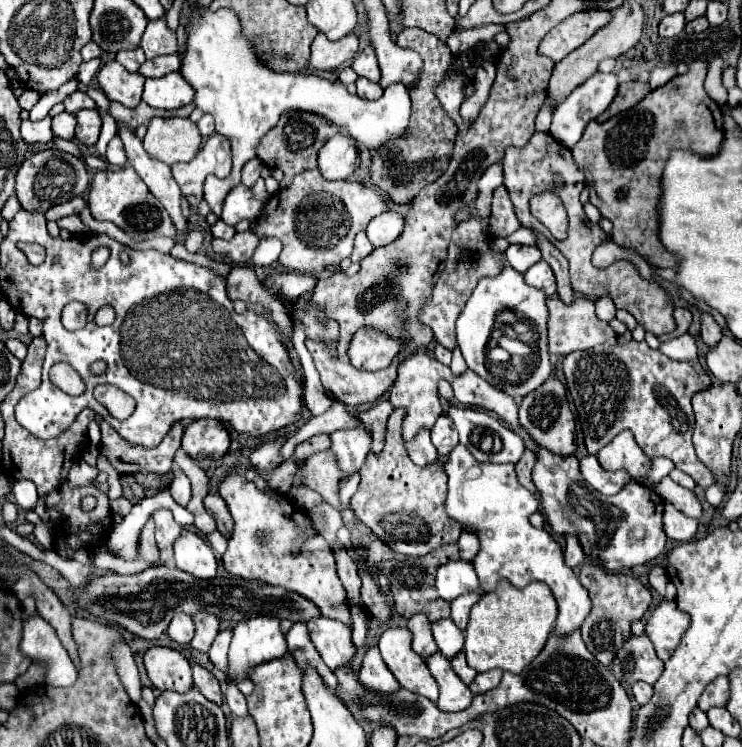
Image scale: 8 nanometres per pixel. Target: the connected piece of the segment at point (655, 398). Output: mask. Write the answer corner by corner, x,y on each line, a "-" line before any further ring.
630,340
626,344
570,352
562,368
590,454
598,454
598,450
622,430
632,430
636,444
648,458
670,458
676,468
690,474
700,488
716,484
714,472
698,460
692,446
694,410
690,400
700,390
700,382
688,362
670,360
644,340

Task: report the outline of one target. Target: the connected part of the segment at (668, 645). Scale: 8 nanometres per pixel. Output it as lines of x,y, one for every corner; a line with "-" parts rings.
660,602
646,622
646,636
652,640
660,660
668,660
682,636
690,628
690,618
676,606
676,602

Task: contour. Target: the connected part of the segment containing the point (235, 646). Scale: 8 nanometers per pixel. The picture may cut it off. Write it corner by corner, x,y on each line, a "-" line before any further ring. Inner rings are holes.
250,618
246,622
238,622
232,628
232,644
230,644
230,652
228,652
228,690
226,690
226,702
232,710
234,716
248,716
248,704
246,704
246,696
238,690
238,682
248,678
250,672
260,666
266,664
270,660
282,658
288,648
286,648
286,638
280,632
280,620
276,618

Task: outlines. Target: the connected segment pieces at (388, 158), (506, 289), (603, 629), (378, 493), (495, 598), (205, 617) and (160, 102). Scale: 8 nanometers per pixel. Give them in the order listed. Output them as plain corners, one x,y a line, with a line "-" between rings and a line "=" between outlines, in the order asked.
404,28
396,38
396,44
402,48
416,50
422,58
420,78
408,88
412,98
412,118
406,130
406,136
394,138
382,144
378,150
370,152
370,180
376,188
390,196
394,204
408,204
424,186
434,182
442,172
446,172
458,126
446,116
438,98
434,96
436,84
442,80
448,62
452,58
450,48
442,44
434,34
428,34
420,28
=
506,264
502,274
498,274
496,278
482,278
478,282
470,300
466,302
464,310
456,320
456,338
468,368
474,370
478,376
482,376
486,382
498,382
498,378
494,378
494,374
486,370
486,346
490,346
490,334
494,334
494,326
506,326
506,330
508,328
514,330
514,322
522,322
522,326
530,326
530,330
538,334
538,342
534,342
534,366
530,366
530,378
526,378
522,386
502,386
502,390
520,404
524,396
542,386
552,374
550,352
548,352
548,308
544,292
528,286
522,274
=
582,564
580,568
580,582
590,592
592,610
582,624
582,640
586,648
596,656
596,660
610,668
616,652
624,646
630,638
630,626
634,620
640,620
652,602
650,590
634,576
604,572
602,566
596,564
=
394,410
388,418
386,446
380,454
368,454
364,466
360,468
360,484
356,494
352,496
352,510
380,540
384,540
394,552
406,556
424,556
430,550
456,542
462,526
458,522
450,522
444,512
446,500
446,474
442,464
416,466
408,454
402,440
402,418
404,410
=
500,580
494,592
484,594
472,606
464,644
468,666
478,672
502,668
512,674
520,674
546,644
556,616
558,606
546,584
530,582
524,588
516,588
508,580
=
200,610
198,614
192,614
192,622
196,624
196,636
192,640
192,648
198,652
208,652
218,634
220,620
214,614
=
170,72
162,78
146,78
142,100
154,108
176,110
190,104
194,88
184,80
180,72

